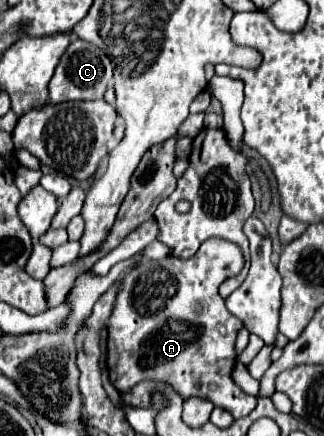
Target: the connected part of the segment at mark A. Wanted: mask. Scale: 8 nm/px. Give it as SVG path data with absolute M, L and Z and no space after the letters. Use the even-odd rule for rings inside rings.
M210 237L200 245L196 263L180 265L180 275L172 271L162 275L126 275L108 321L106 363L112 385L118 391L128 391L138 381L164 379L184 399L190 395L210 399L234 419L250 415L256 407L256 397L244 393L232 379L236 365L234 343L242 321L226 309L218 293L220 283L228 275L238 275L242 267L240 245ZM166 275L170 275L170 281Z

